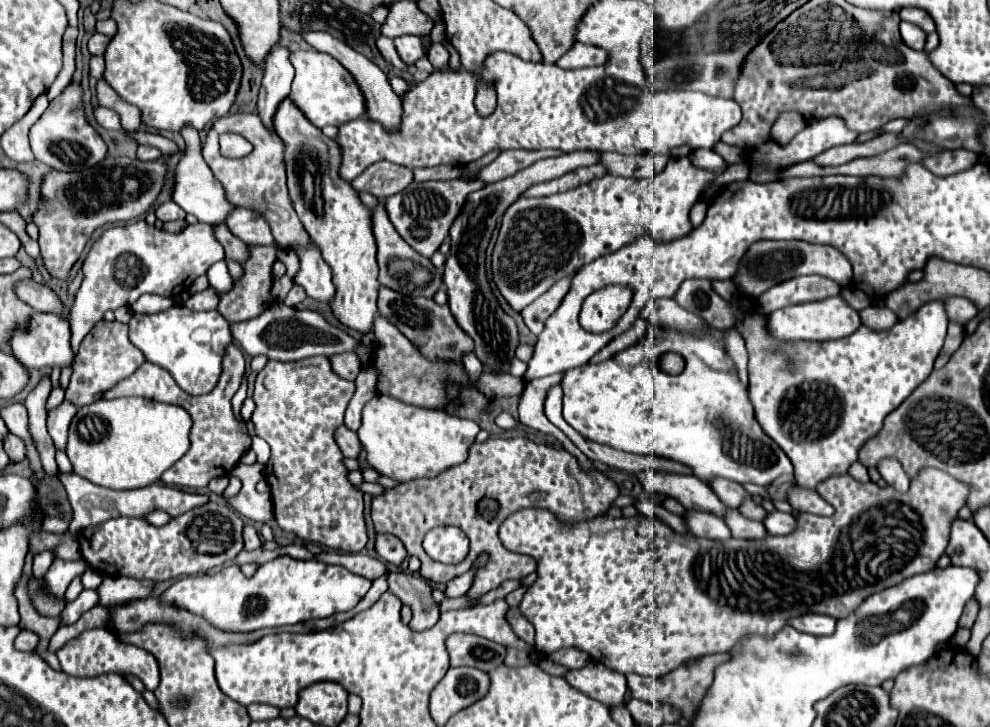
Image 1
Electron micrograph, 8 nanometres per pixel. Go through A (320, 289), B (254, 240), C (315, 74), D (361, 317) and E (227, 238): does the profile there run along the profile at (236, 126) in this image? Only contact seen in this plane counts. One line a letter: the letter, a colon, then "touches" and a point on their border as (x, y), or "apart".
A: touches (304, 247)
B: touches (261, 216)
C: apart
D: touches (287, 187)
E: apart

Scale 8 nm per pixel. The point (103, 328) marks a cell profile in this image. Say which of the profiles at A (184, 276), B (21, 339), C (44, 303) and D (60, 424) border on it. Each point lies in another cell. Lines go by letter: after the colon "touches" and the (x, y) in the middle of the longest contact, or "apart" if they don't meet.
A: touches (88, 332)
B: touches (75, 358)
C: apart
D: touches (71, 403)

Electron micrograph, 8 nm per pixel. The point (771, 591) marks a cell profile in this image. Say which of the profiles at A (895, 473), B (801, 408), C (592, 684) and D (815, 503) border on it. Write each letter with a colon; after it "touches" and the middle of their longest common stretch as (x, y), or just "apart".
A: touches (898, 490)
B: touches (830, 477)
C: touches (606, 666)
D: touches (818, 514)

